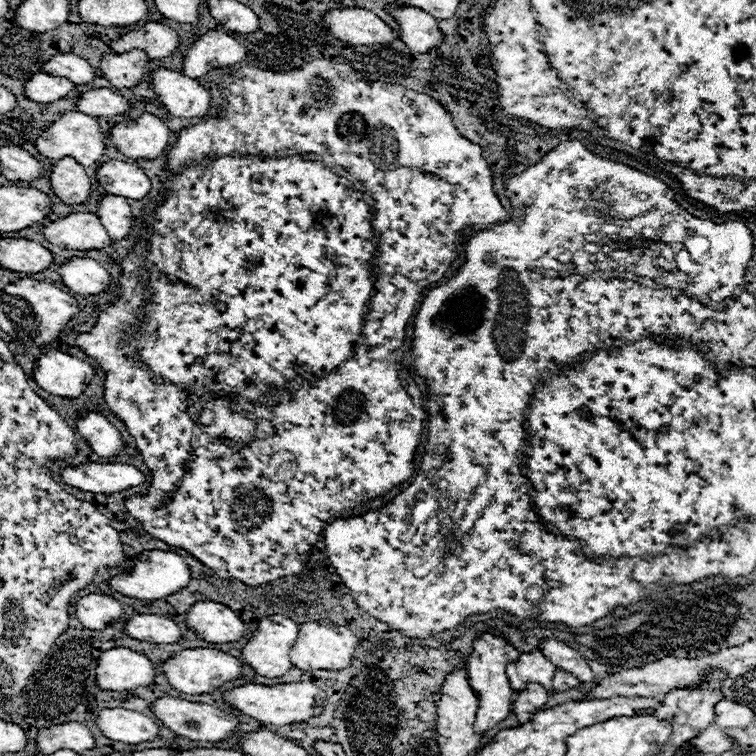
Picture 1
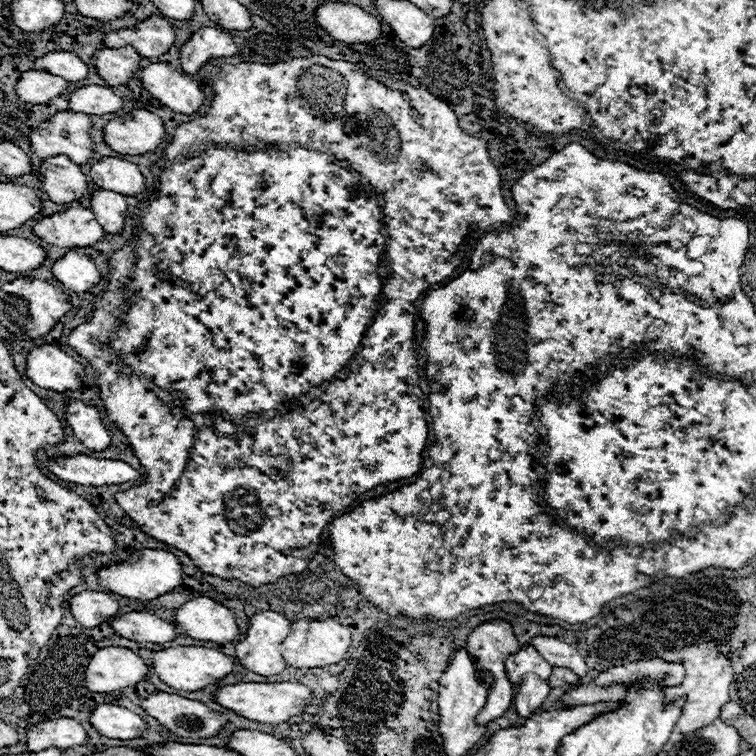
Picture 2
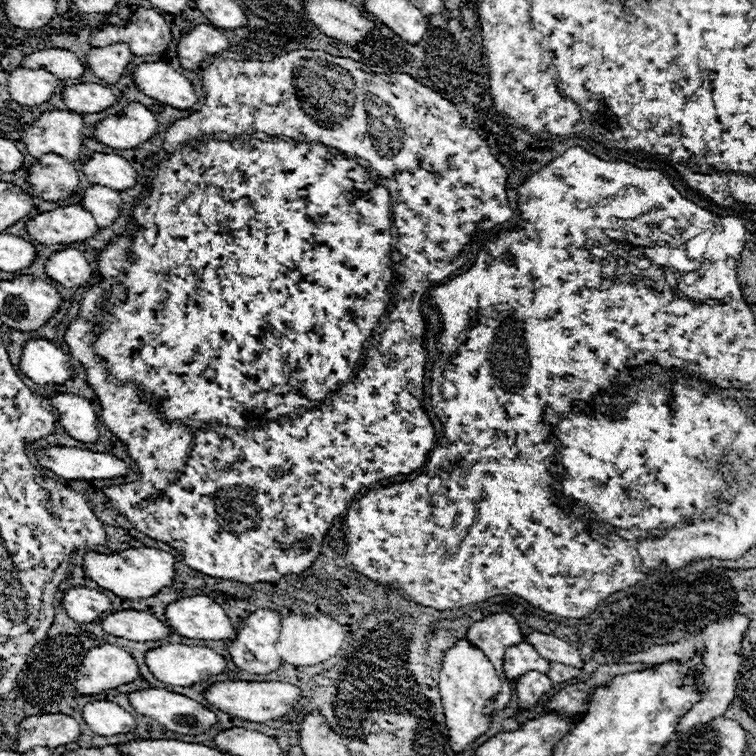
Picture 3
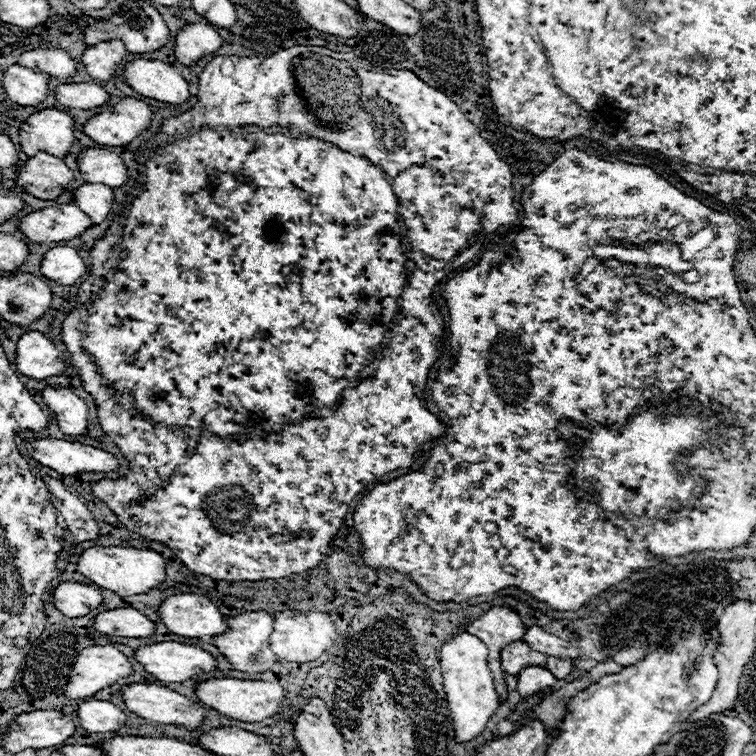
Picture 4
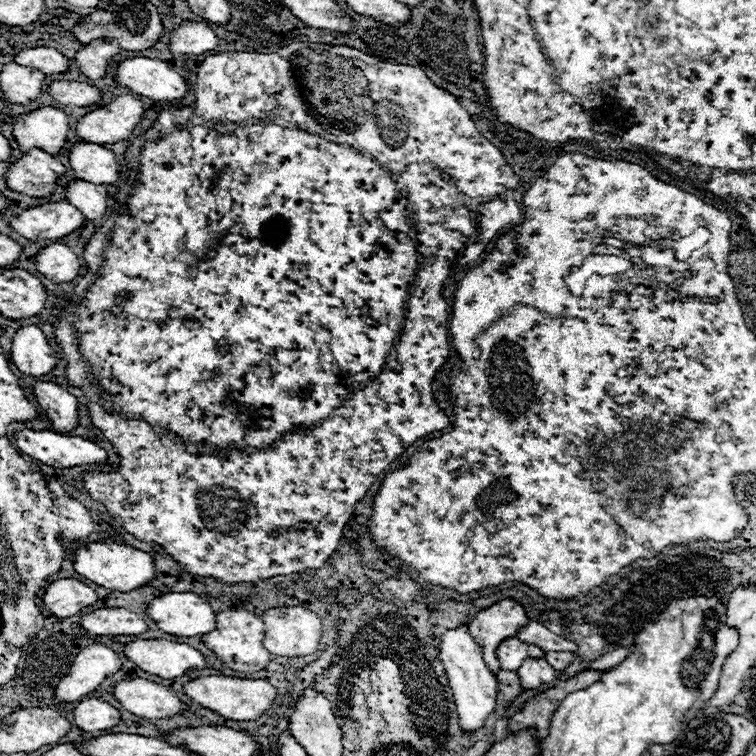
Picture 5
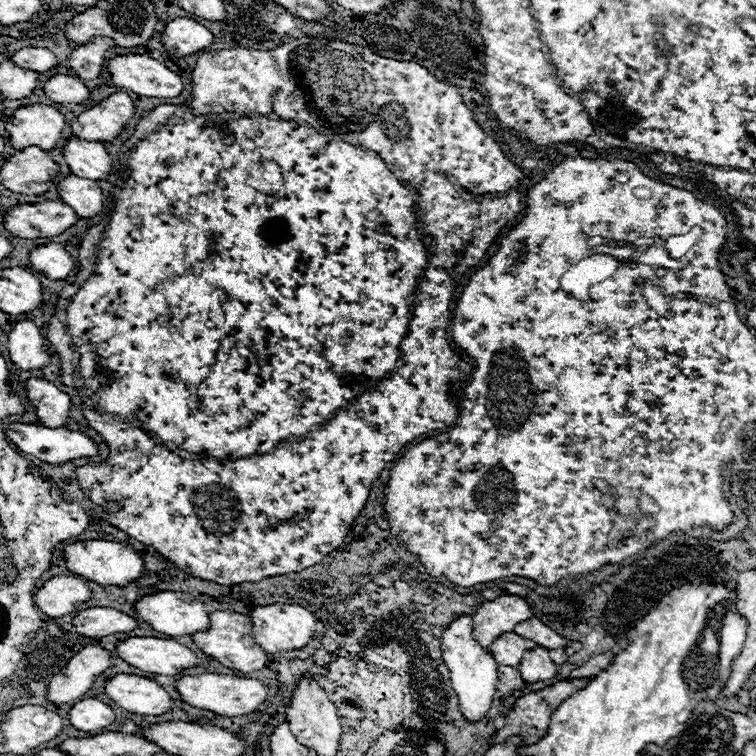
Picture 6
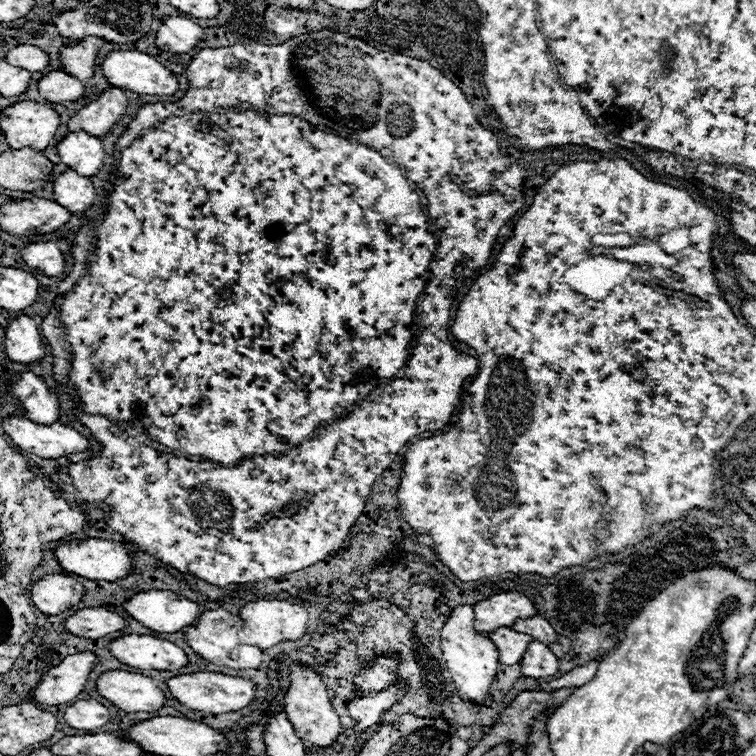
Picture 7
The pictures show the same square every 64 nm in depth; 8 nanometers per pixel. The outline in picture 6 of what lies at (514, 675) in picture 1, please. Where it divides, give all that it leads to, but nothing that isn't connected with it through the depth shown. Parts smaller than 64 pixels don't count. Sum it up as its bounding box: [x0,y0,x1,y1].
[492,632,536,668]

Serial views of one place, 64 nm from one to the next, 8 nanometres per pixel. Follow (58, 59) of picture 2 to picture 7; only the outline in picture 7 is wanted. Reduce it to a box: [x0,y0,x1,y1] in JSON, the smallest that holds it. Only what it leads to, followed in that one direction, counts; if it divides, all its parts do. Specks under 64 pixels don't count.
[6,44,50,72]

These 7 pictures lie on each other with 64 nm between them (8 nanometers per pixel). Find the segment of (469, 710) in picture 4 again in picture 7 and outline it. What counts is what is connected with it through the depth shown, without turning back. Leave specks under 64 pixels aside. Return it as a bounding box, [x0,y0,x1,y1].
[442,606,498,706]

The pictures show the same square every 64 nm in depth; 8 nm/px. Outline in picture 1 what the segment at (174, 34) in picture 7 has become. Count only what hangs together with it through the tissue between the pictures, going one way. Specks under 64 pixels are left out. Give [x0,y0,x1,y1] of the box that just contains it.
[184,30,246,78]

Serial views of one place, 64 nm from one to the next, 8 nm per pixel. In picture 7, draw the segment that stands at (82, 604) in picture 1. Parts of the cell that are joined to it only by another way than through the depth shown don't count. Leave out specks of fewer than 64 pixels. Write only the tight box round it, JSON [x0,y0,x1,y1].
[32,574,84,616]

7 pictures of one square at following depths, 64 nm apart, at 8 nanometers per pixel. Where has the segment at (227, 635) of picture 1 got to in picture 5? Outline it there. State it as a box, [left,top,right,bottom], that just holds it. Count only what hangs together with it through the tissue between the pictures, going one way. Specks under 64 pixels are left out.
[146,592,216,638]

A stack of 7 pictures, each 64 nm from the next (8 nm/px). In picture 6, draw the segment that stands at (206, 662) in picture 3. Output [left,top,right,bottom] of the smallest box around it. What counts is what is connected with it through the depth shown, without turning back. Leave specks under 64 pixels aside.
[116,636,200,676]

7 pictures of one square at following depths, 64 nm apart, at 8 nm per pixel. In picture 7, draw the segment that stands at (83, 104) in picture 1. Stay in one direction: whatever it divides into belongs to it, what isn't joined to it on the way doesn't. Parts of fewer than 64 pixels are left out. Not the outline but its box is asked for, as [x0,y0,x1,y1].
[38,70,86,104]

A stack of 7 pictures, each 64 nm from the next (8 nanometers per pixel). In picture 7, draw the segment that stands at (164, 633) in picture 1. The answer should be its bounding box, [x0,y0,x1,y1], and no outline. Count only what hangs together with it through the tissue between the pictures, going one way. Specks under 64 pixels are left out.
[64,608,126,638]

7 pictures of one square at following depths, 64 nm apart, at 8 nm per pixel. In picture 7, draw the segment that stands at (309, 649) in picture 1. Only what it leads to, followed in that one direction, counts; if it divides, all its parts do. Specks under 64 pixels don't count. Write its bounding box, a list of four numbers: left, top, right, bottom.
[240,600,310,650]

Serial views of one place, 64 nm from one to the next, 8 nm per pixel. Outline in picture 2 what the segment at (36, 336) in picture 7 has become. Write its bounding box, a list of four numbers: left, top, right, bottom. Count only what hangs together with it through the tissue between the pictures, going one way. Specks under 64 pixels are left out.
[26,344,86,392]

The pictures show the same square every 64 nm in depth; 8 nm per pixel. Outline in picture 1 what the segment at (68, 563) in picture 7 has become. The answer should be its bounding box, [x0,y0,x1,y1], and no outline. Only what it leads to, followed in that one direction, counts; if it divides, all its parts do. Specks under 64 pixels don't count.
[110,550,190,600]

